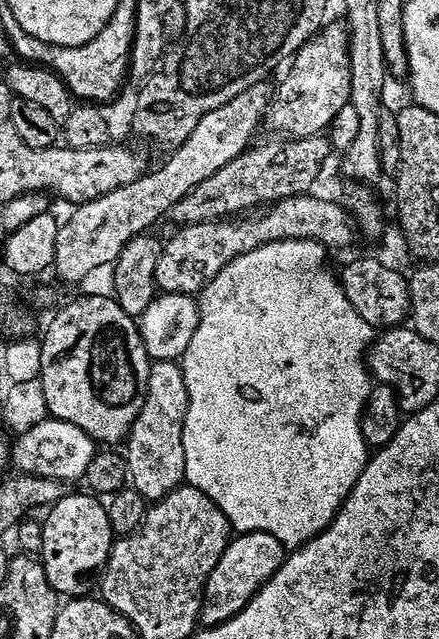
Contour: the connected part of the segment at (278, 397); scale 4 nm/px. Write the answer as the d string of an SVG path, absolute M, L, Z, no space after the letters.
M280 239L265 243L243 255L237 255L208 281L208 285L198 292L198 324L188 349L184 349L180 366L187 386L188 407L183 423L185 482L200 489L204 497L212 497L230 522L235 532L263 531L270 533L286 549L293 549L316 537L336 517L342 508L342 502L356 485L360 473L366 467L368 448L362 436L362 411L366 399L370 396L372 376L364 356L375 338L375 328L368 325L352 309L352 301L342 292L342 285L337 274L330 272L326 264L327 248L311 239Z

